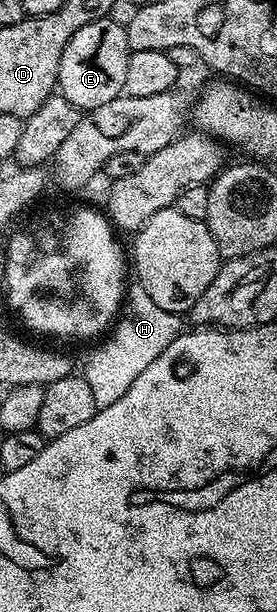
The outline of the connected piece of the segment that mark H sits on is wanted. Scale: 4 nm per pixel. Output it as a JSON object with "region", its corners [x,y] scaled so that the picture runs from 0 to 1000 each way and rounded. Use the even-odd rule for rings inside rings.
{"region":[[[495,462],[458,471],[437,507],[404,536],[350,559],[354,564],[310,583],[303,614],[318,632],[332,632],[332,647],[347,650],[347,665],[404,665],[477,624],[491,613],[534,600],[534,593],[578,582],[578,574],[606,567],[664,542],[661,520],[621,508],[592,508]]]}

